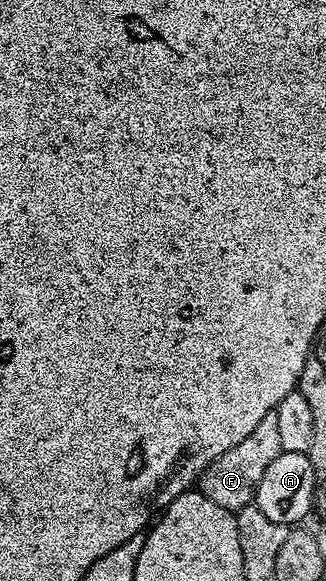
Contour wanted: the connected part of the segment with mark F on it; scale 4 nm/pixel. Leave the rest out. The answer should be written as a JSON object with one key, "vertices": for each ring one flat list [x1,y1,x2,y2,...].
{"vertices":[[273,411,265,414,264,418,257,422,257,427,243,441,237,442,233,450,225,450,225,454,218,456,205,469,197,481,198,491,203,493,205,498,209,498,209,502,217,502,217,506,223,509,234,513,240,512,245,505,254,501,257,486,261,486,265,469,282,453,277,414]]}

